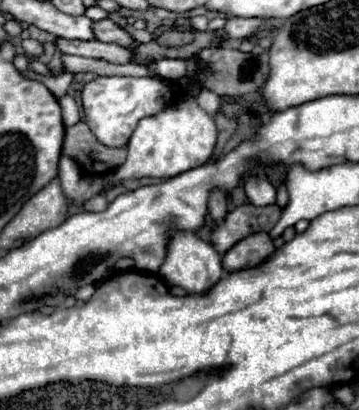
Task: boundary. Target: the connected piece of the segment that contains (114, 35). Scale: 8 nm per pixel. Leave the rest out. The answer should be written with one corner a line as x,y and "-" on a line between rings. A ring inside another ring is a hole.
112,19
96,21
94,33
96,33
96,39
104,41
104,43
116,43
122,47
130,47
134,43
134,37
126,29
122,29
120,25
116,25

